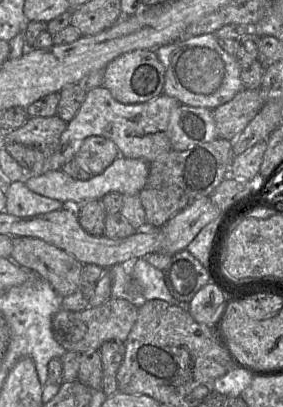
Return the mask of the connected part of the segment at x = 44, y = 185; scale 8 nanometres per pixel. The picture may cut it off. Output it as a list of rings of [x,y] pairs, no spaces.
[[[118,156],[102,173],[92,175],[88,180],[75,180],[61,170],[29,174],[24,182],[33,192],[56,199],[63,203],[63,208],[78,211],[78,207],[91,200],[101,200],[107,193],[118,192],[122,195],[137,195],[146,187],[149,163],[143,159]]]

